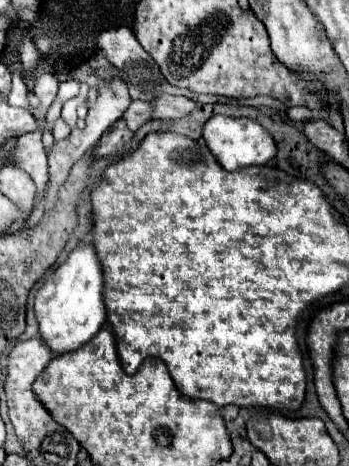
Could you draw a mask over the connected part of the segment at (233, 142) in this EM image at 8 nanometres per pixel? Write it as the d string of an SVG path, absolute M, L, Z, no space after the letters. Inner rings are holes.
M213 115L203 127L203 139L213 157L227 171L237 171L251 165L265 165L269 159L275 157L275 141L253 119L233 119L225 115Z

